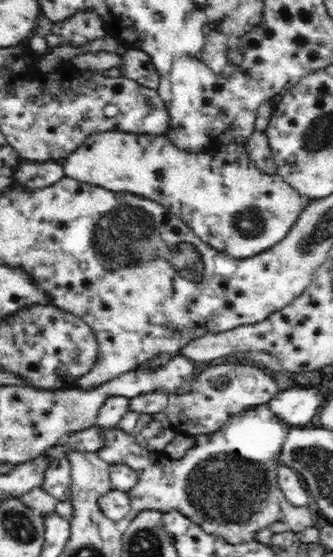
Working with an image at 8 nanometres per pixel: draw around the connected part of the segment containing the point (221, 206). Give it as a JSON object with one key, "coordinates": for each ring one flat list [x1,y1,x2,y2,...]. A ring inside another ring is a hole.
{"coordinates":[[106,131,89,135,73,153,60,162,64,175,81,183,101,187,117,194,135,193,141,198,161,203,167,210,179,215,183,223,197,235,197,239,214,249,231,255,231,258,245,259,269,251,287,237,291,227,309,208,310,198,301,196,278,174,263,174,248,156,246,144,229,142,223,144,217,153,201,151,187,153,172,146,161,134,133,134,121,131]]}

